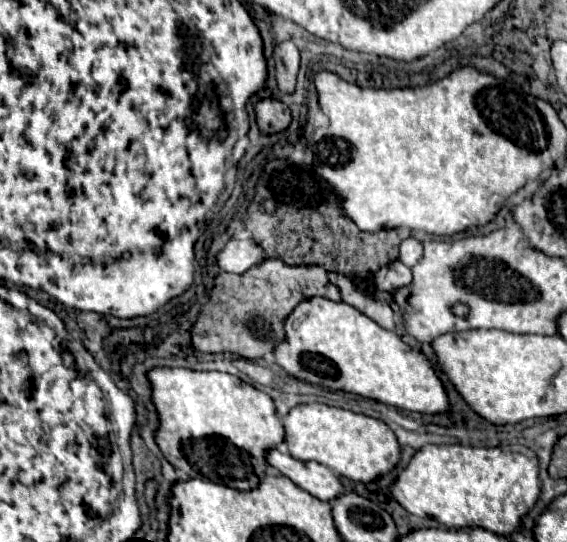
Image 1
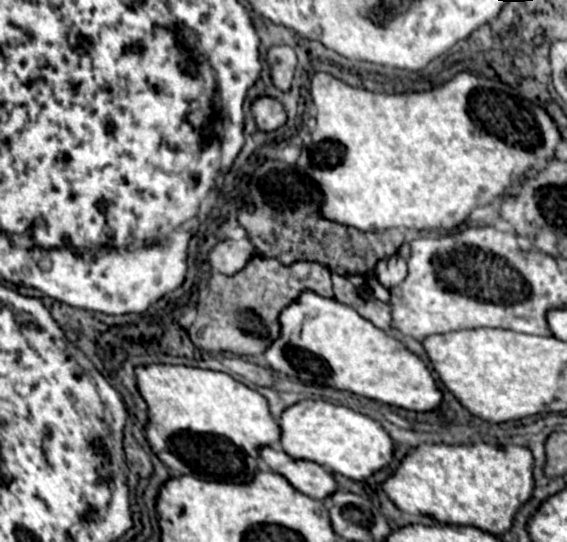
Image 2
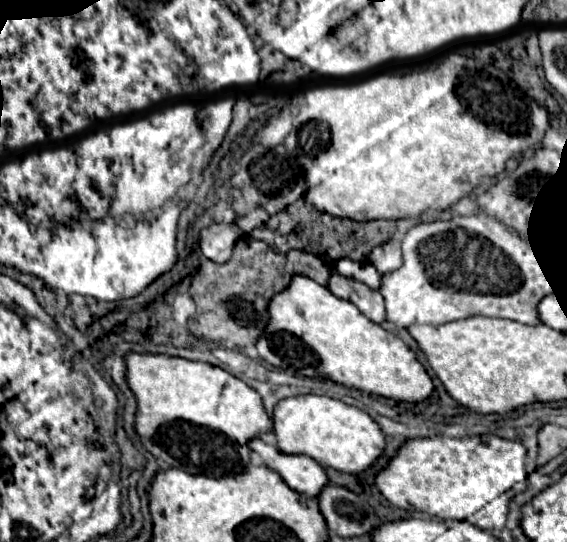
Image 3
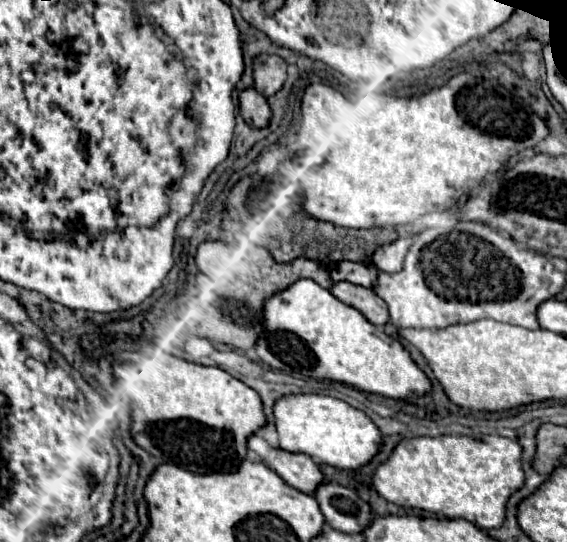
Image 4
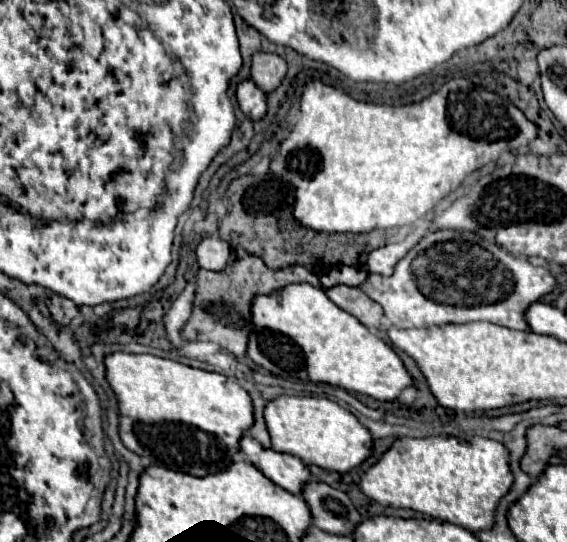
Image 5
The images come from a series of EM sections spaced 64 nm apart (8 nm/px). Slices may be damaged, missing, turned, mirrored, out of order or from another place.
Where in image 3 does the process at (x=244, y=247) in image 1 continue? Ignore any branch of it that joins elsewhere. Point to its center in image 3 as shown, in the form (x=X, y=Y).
(x=218, y=243)

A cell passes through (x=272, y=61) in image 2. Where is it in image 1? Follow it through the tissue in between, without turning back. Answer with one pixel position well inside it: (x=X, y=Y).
(x=286, y=56)

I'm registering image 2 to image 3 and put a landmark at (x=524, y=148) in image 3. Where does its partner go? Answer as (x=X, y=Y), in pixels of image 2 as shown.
(x=527, y=159)

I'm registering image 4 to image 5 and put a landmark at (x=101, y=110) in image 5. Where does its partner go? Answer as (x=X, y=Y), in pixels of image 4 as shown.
(x=98, y=114)

